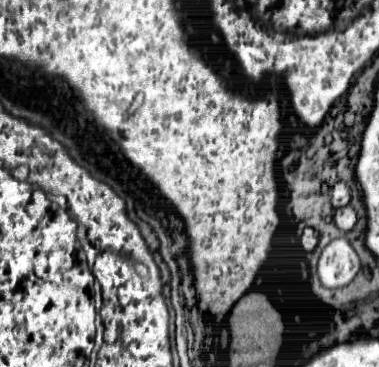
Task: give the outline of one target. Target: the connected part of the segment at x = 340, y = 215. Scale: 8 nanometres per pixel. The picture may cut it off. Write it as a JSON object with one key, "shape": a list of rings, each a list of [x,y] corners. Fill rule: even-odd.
{"shape":[[[342,206],[334,212],[334,224],[338,230],[342,232],[348,232],[354,228],[356,224],[356,212],[352,210],[352,206]]]}

